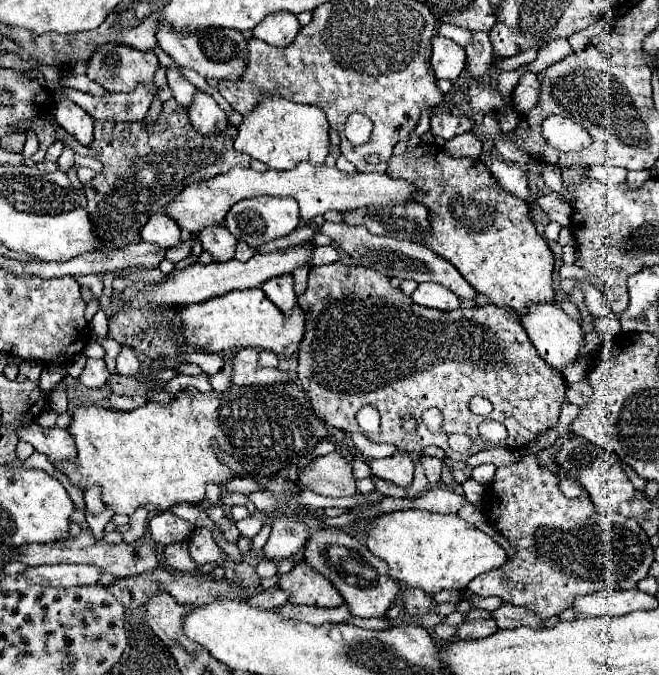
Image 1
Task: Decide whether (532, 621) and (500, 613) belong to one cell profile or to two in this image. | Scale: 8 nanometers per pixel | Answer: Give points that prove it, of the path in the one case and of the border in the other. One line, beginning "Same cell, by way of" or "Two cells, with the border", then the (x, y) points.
Same cell, by way of (506, 611)

